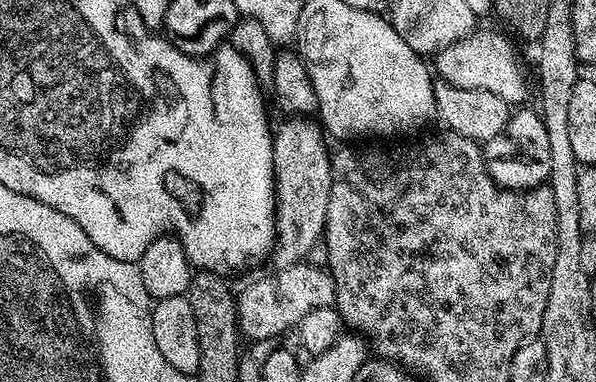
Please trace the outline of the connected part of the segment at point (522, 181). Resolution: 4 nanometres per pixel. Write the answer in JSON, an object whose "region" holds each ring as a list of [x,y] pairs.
{"region":[[[527,108],[514,110],[506,127],[483,145],[487,173],[499,186],[505,186],[507,189],[534,189],[550,178],[549,137],[544,121],[536,110]]]}

